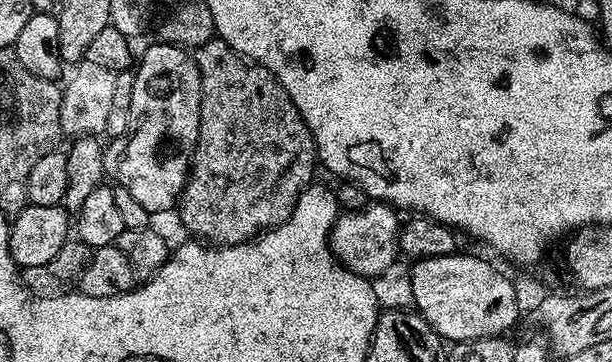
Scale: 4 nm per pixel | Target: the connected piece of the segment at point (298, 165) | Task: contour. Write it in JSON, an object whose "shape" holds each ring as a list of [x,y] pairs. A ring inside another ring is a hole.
{"shape":[[[213,36],[206,44],[195,47],[194,57],[196,66],[200,70],[200,131],[196,151],[192,153],[188,185],[184,187],[184,193],[180,195],[178,211],[180,210],[180,218],[184,221],[185,228],[192,233],[189,235],[216,246],[237,246],[239,242],[251,242],[257,234],[271,230],[274,226],[280,226],[287,218],[292,217],[292,209],[298,196],[303,192],[304,187],[313,181],[312,173],[318,170],[316,145],[310,128],[302,120],[294,100],[290,100],[286,88],[282,88],[279,80],[265,66],[244,54],[239,54],[234,47],[223,42],[219,36]]]}

